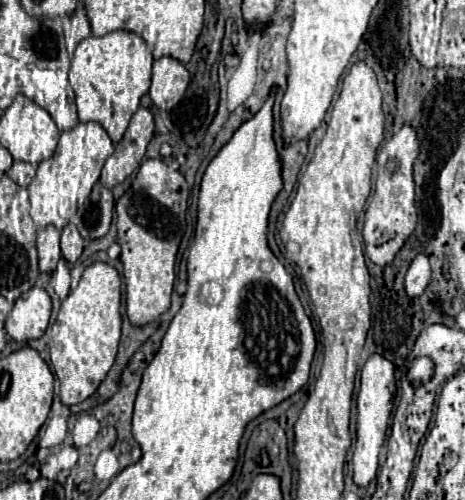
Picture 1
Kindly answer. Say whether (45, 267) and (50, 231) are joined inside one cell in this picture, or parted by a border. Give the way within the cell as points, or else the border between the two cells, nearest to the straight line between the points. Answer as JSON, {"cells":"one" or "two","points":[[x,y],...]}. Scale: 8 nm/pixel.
{"cells":"one","points":[[47,249]]}

